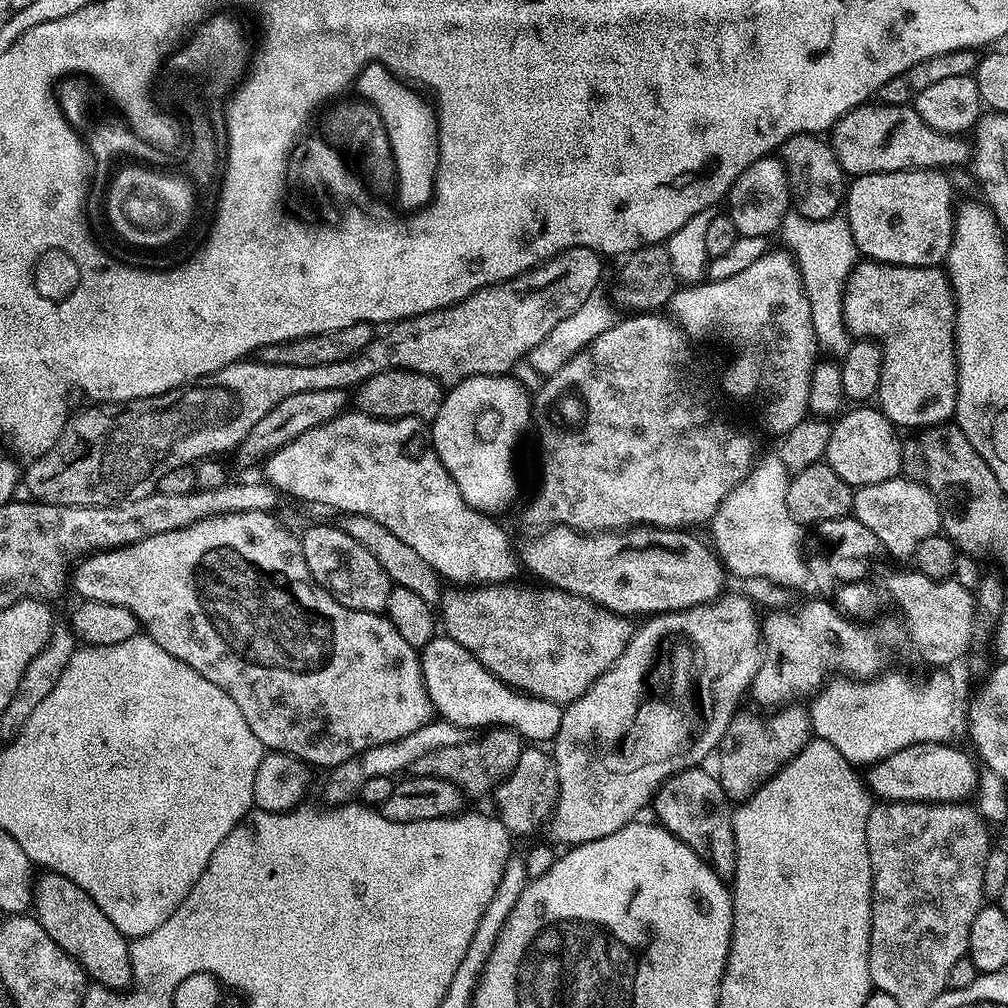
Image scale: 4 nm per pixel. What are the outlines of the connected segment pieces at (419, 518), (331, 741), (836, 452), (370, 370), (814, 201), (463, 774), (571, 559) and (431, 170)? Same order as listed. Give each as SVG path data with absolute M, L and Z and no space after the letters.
M359 410L345 411L344 415L336 416L330 422L326 422L322 426L318 426L314 430L306 430L306 434L298 434L298 438L291 440L286 446L282 446L271 456L263 461L264 467L263 479L276 489L277 493L293 496L296 500L305 500L308 504L325 504L328 508L337 508L340 514L350 516L365 516L366 518L374 518L374 522L378 522L381 526L386 526L386 530L390 530L390 534L402 538L402 542L406 542L406 546L411 546L417 554L419 554L426 562L426 566L430 566L436 572L437 576L448 580L452 586L501 586L507 585L516 576L516 571L521 571L522 564L518 559L518 552L512 549L512 544L508 541L507 536L495 524L487 513L479 512L476 508L472 508L466 502L466 498L462 498L462 490L458 490L458 486L454 482L454 478L450 478L450 474L446 470L446 466L442 466L442 462L438 458L438 454L432 445L432 433L429 425L423 420L407 416L401 420L379 420L373 416L367 416L366 413Z
M231 512L212 516L182 530L170 530L166 534L154 534L133 544L123 544L120 548L96 550L85 555L73 572L71 569L70 584L72 580L77 594L84 600L126 606L126 610L130 610L140 619L147 636L158 642L158 646L162 646L166 654L186 662L186 666L202 674L206 682L214 682L218 690L230 694L230 698L234 698L234 703L238 705L238 710L242 710L246 726L250 726L254 738L258 738L258 742L262 742L268 752L285 752L288 756L303 760L309 766L317 764L322 770L329 770L346 762L348 758L370 750L370 746L382 746L382 742L394 742L398 738L406 738L406 734L414 734L418 726L433 719L434 709L424 685L420 658L417 649L412 647L411 639L405 633L403 636L387 620L387 615L379 612L359 612L339 604L326 589L313 580L306 566L306 558L302 554L300 536L288 528L283 528L274 517L272 512Z
M856 406L853 408L856 408L853 412L845 411L839 417L841 420L838 422L836 420L832 424L826 462L834 470L834 474L838 474L838 478L842 478L847 484L856 488L897 479L901 475L901 433L879 407Z
M571 248L565 252L560 252L558 255L553 256L551 260L545 260L540 267L532 269L531 272L524 272L512 280L507 280L501 284L492 284L488 288L478 290L474 294L467 296L465 300L459 300L457 304L452 304L448 308L439 308L433 312L428 312L425 316L411 316L409 320L395 321L387 329L387 332L389 331L388 336L384 336L384 334L377 335L376 339L372 340L370 346L364 352L358 353L354 358L346 358L342 362L330 362L330 366L286 366L285 364L265 364L256 358L245 358L230 366L218 369L211 376L204 377L202 382L192 382L183 388L172 388L169 392L163 392L157 396L124 400L121 404L100 402L95 406L88 406L92 408L78 413L77 416L76 413L69 415L62 434L58 439L52 441L50 450L46 450L46 454L42 454L42 458L33 460L28 465L22 477L23 487L28 487L28 492L32 495L29 497L41 504L78 506L79 508L107 508L128 502L138 502L138 498L146 498L151 492L157 491L161 479L170 470L195 465L205 458L219 457L222 454L219 452L228 452L231 448L232 451L239 449L240 443L250 434L250 430L254 430L254 426L258 426L258 422L262 422L262 418L266 418L266 414L270 414L270 410L275 404L282 402L284 398L290 398L290 394L302 394L306 390L356 390L359 389L361 384L365 384L367 380L374 378L374 374L389 372L391 368L404 368L408 372L421 372L434 377L444 386L458 384L461 380L471 376L502 376L511 373L513 371L511 368L519 360L521 363L527 357L528 352L534 350L534 346L538 346L538 342L542 342L542 338L546 338L546 334L550 334L550 330L554 330L554 326L558 326L558 322L562 322L562 318L570 318L570 314L578 311L587 300L593 299L595 292L592 291L599 286L600 275L604 272L603 263L605 264L605 261L600 253L589 248Z
M811 132L791 136L780 145L778 156L784 161L790 204L797 214L810 220L822 220L841 211L846 200L846 173L827 139Z
M505 726L489 727L481 736L484 736L481 740L473 738L462 746L446 746L426 754L426 758L418 758L418 762L412 764L411 771L417 776L437 776L449 780L469 797L484 796L487 792L489 795L496 785L506 779L510 770L514 770L522 751L522 737L516 729Z
M560 525L547 527L540 537L529 542L525 546L524 552L522 548L522 564L525 569L529 568L534 575L540 580L545 580L546 585L561 592L569 592L571 596L581 596L590 602L594 602L598 606L602 606L606 610L613 612L618 616L625 618L633 618L632 616L640 616L639 618L651 618L653 616L661 616L664 612L681 612L687 608L697 608L700 604L710 604L721 599L724 588L724 576L726 577L726 569L720 562L719 556L707 543L704 544L698 537L692 536L691 531L675 530L673 528L650 528L641 526L629 530L621 530L618 532L604 532L601 534L583 534L574 531L573 528L566 528Z
M376 61L360 71L354 86L367 99L365 101L378 110L378 114L385 115L385 125L395 144L404 210L422 210L431 203L435 192L437 162L440 158L439 124L435 109L416 92L415 87L406 83L387 65Z

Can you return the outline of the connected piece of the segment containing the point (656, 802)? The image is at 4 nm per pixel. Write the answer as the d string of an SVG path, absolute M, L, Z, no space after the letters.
M697 766L687 768L665 780L650 801L651 811L656 811L655 819L661 828L666 829L670 834L674 834L690 850L694 850L700 855L701 860L705 860L718 875L731 878L736 875L736 843L734 842L734 822L732 814L734 811L733 801L728 799L728 795L722 790L719 779L708 772L703 772L703 767Z

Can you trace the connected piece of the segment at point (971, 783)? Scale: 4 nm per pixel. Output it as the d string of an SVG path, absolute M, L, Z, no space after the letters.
M939 743L939 744L918 744L912 746L906 746L905 749L898 750L896 754L891 754L890 757L880 760L875 764L871 765L866 772L866 787L873 797L879 798L884 802L891 802L893 804L958 804L967 801L967 796L970 797L977 791L977 781L978 781L978 764L971 755L967 756L960 748L955 748L955 743Z

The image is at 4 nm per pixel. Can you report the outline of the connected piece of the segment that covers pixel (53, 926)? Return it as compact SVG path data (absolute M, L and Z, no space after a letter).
M56 872L41 876L44 877L41 880L39 877L34 884L34 918L42 930L54 938L54 942L67 956L73 956L79 962L85 977L93 985L113 990L127 989L124 987L133 983L128 953L129 937L123 936L118 926L114 926L114 922L110 922L110 918L98 910L94 898L90 898L86 890Z

